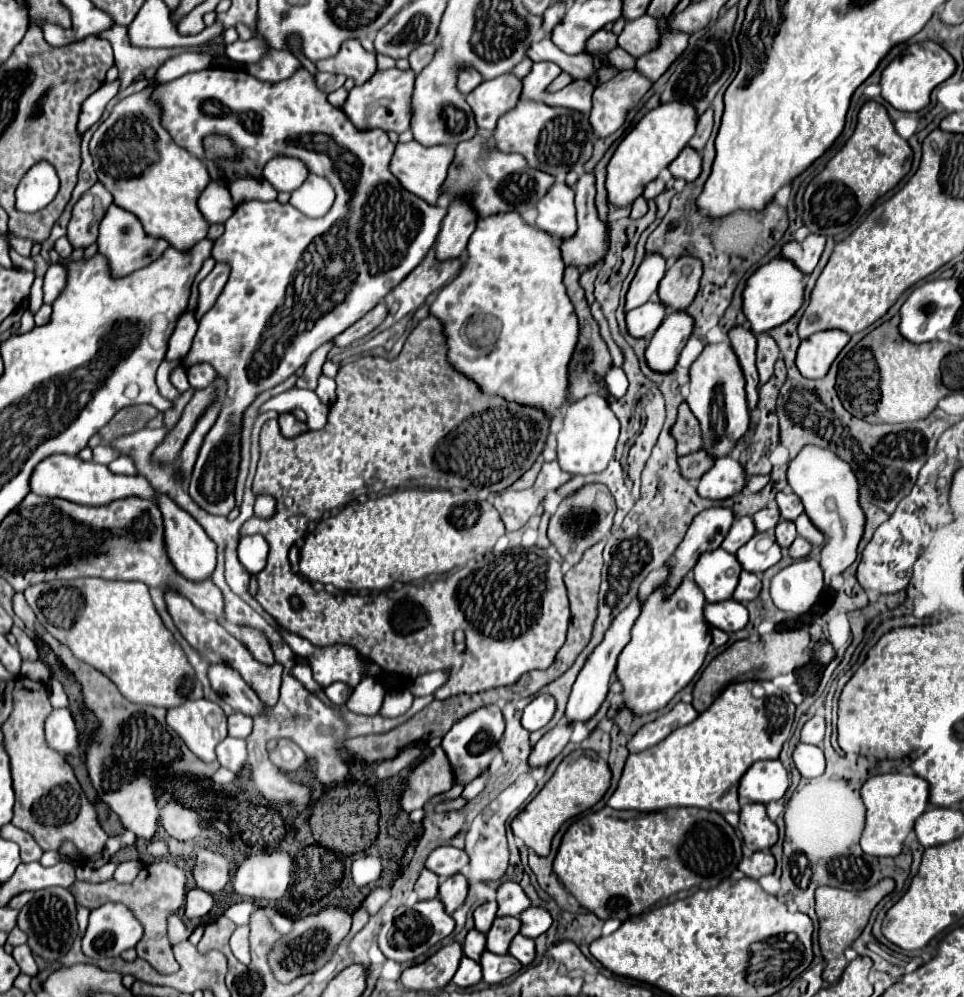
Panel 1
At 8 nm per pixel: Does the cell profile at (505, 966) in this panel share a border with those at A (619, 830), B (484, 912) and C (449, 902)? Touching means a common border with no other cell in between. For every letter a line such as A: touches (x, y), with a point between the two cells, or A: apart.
A: apart
B: apart
C: apart

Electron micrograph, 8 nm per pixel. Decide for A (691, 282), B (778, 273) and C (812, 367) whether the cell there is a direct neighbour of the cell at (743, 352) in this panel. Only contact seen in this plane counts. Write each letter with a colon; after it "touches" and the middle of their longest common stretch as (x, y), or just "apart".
A: apart
B: touches (752, 330)
C: apart

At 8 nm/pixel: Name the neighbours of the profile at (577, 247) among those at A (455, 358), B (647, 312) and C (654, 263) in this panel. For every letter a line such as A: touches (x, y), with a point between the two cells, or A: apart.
A: touches (560, 254)
B: apart
C: apart

